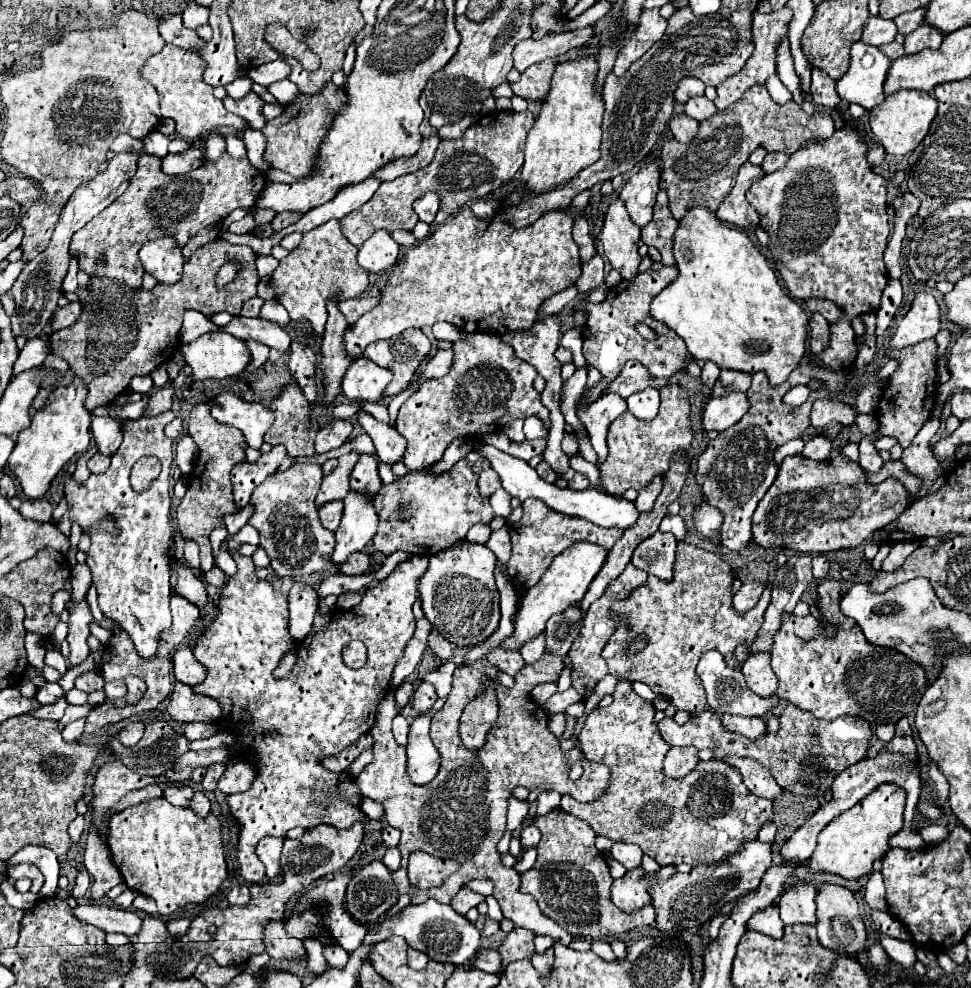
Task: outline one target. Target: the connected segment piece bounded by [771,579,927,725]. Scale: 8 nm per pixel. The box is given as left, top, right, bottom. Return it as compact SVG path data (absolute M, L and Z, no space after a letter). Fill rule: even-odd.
M819 581L817 599L819 613L837 629L837 637L825 639L821 633L817 639L803 643L793 633L793 615L785 615L785 623L773 635L771 647L771 667L779 677L779 689L775 691L779 701L791 701L799 709L827 721L843 715L859 715L871 725L895 725L901 717L907 717L927 689L925 669L899 651L867 643L861 627L839 611L841 581Z

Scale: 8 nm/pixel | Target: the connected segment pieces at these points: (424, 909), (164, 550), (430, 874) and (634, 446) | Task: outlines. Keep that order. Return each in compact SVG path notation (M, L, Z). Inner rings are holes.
M427 899L425 903L419 903L419 905L411 903L403 907L395 917L385 919L379 925L379 933L367 933L363 937L363 945L375 945L379 941L389 939L391 935L401 935L409 943L409 947L423 951L433 961L453 963L453 965L467 963L477 953L479 943L481 943L481 935L473 923L457 915L449 905L441 905L433 899Z
M173 411L159 417L121 421L123 443L111 457L111 467L101 475L91 475L83 485L73 477L65 481L65 499L69 505L69 519L91 537L86 564L97 587L99 609L105 617L117 621L127 631L143 659L151 659L159 647L159 633L171 627L169 599L171 599L171 571L169 551L173 547L173 525L169 519L169 475L173 465L173 441L163 435L163 427L175 419ZM155 455L163 471L151 484L147 493L135 493L129 483L129 471L137 459ZM111 515L117 525L117 535L97 531L97 519Z
M415 851L409 857L407 873L409 873L409 881L413 887L431 889L431 887L439 887L443 879L453 875L457 869L459 869L457 861L447 861L447 859L433 857L429 853Z
M667 385L659 389L661 407L655 419L641 421L629 411L621 413L607 433L609 455L601 465L601 489L609 495L623 495L627 489L643 489L655 475L669 469L669 459L679 449L691 447L691 407L689 397L681 385Z

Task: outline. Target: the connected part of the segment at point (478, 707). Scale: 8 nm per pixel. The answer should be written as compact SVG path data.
M489 683L489 687L481 691L481 695L477 695L477 699L473 699L463 711L459 735L465 747L477 751L485 743L487 731L493 727L495 721L497 721L497 699Z

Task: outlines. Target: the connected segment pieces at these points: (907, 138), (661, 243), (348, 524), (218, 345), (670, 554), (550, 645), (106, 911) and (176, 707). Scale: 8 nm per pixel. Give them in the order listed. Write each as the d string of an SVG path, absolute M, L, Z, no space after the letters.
M897 91L887 95L883 103L869 111L869 125L875 139L883 145L889 155L909 155L927 135L931 121L937 113L937 101L925 91Z
M659 191L653 219L641 229L641 241L647 247L659 249L663 265L675 263L675 259L673 259L673 233L677 227L679 227L679 223L677 223L677 219L673 219L669 205L667 205L667 193Z
M349 491L349 495L343 499L343 517L335 533L337 545L331 561L341 565L351 553L363 551L363 547L373 539L377 523L379 515L373 507L373 499L365 499L365 495Z
M205 333L199 339L191 341L191 343L183 343L179 347L179 353L185 361L187 367L191 367L191 375L199 381L205 379L221 379L221 377L235 377L239 375L247 365L249 365L249 349L245 345L245 341L229 335L229 333Z
M653 533L649 539L641 541L631 557L631 563L649 575L669 581L673 577L677 541L669 533Z
M573 605L565 609L559 615L553 615L547 621L545 639L547 639L547 653L553 653L557 657L565 657L577 639L579 631L583 627L583 611L579 605Z
M79 905L73 909L73 915L85 923L99 927L105 933L123 933L127 937L133 937L141 931L141 917L127 909Z
M175 681L169 697L167 713L178 722L199 721L211 723L221 718L221 707L211 697L195 695L193 689L181 681Z

